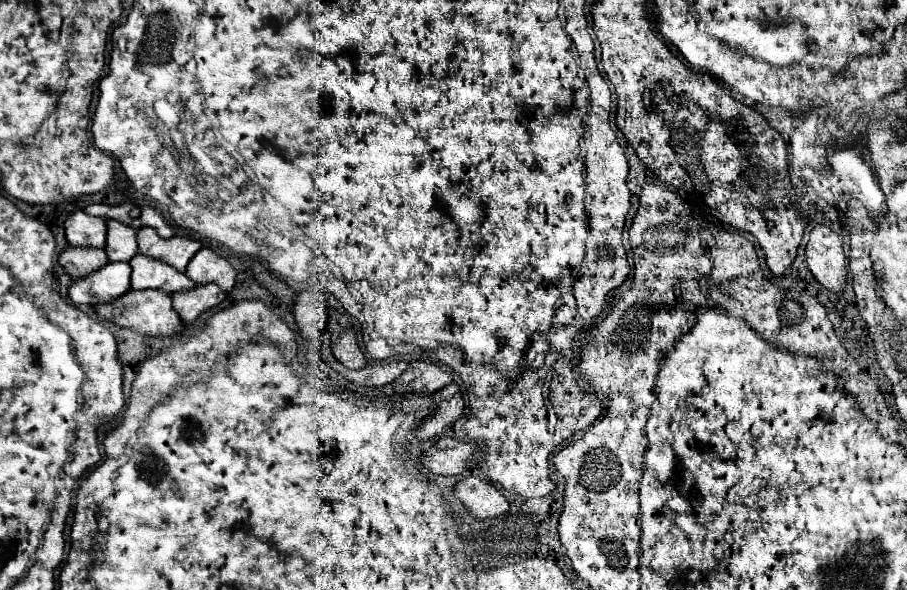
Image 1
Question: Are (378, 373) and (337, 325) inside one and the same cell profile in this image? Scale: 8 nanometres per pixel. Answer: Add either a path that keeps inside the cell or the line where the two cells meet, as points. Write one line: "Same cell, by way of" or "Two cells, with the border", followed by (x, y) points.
Two cells, with the border (328, 330), (330, 332), (332, 353), (342, 365), (345, 365), (348, 369), (357, 370), (366, 367)

